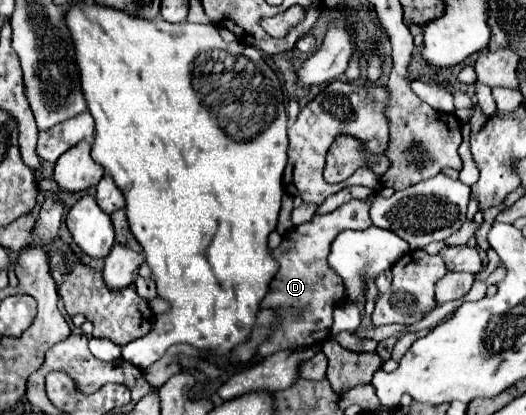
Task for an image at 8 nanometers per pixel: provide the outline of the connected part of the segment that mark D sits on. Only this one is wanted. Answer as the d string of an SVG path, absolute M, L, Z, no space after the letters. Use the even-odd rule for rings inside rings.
M351 200L339 206L331 214L315 216L313 220L301 226L295 226L291 232L283 236L283 242L279 244L279 248L271 252L273 260L279 264L279 270L269 284L269 292L259 304L259 308L277 310L277 314L281 316L281 322L275 328L275 340L269 340L257 346L259 356L269 356L277 350L285 350L293 346L319 344L329 338L329 332L333 326L333 304L339 304L343 298L343 282L341 278L331 274L327 266L329 246L341 230L345 228L363 230L369 226L371 226L369 200ZM279 308L287 308L287 314L285 310L279 310ZM301 310L303 310L303 318L299 318Z

